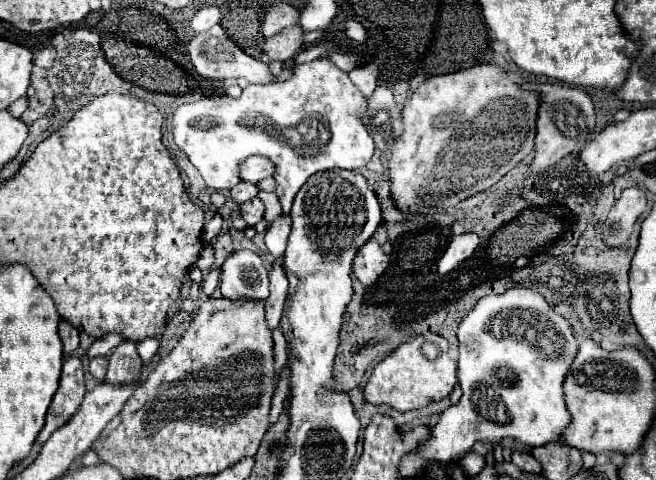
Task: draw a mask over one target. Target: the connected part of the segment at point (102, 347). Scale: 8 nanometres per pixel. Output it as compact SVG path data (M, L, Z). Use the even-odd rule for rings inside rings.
M110 335L110 337L96 339L96 341L90 345L90 349L86 351L86 357L88 357L88 359L104 357L104 355L108 355L118 343L122 343L122 337L114 337L114 335Z

